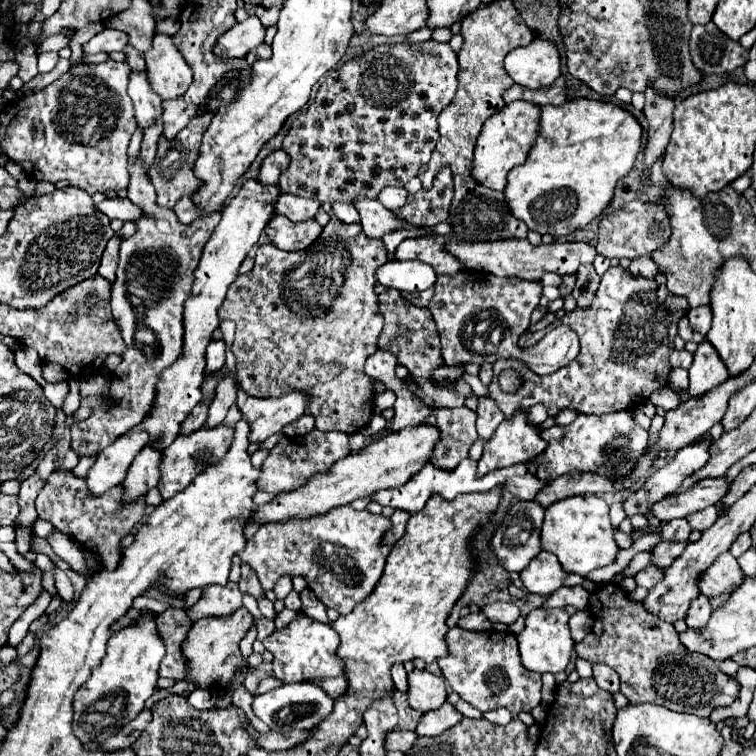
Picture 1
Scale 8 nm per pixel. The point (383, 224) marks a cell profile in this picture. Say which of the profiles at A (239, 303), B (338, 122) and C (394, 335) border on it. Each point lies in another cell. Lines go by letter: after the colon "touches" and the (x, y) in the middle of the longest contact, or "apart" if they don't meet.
A: touches (366, 234)
B: touches (364, 197)
C: apart

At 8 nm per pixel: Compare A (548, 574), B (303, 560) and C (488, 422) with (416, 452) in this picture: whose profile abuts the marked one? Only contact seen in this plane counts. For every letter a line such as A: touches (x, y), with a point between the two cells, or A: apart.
A: apart
B: touches (306, 517)
C: apart

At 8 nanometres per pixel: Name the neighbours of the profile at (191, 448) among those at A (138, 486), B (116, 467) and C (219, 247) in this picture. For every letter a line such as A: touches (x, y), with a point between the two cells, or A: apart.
A: touches (160, 469)
B: apart
C: touches (170, 442)

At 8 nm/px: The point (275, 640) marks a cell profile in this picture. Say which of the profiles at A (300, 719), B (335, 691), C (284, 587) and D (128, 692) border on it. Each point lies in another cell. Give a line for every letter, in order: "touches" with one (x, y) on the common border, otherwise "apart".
A: touches (298, 681)
B: touches (327, 677)
C: apart
D: apart

